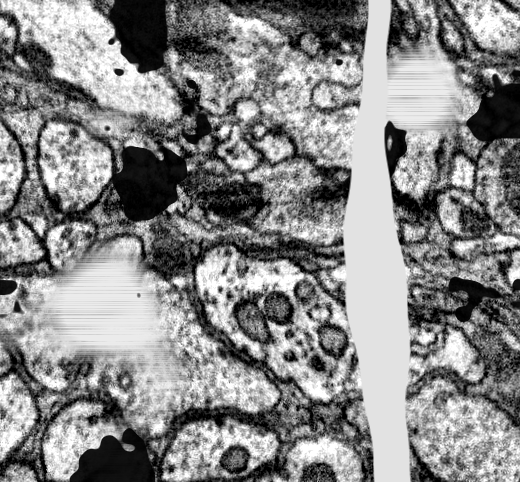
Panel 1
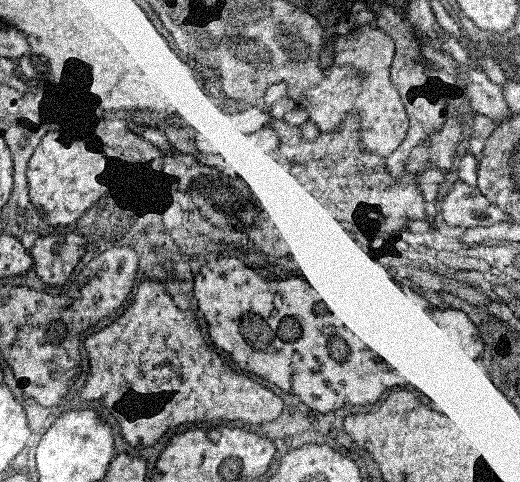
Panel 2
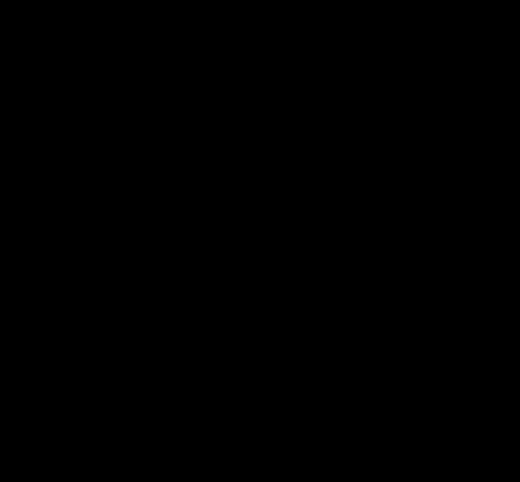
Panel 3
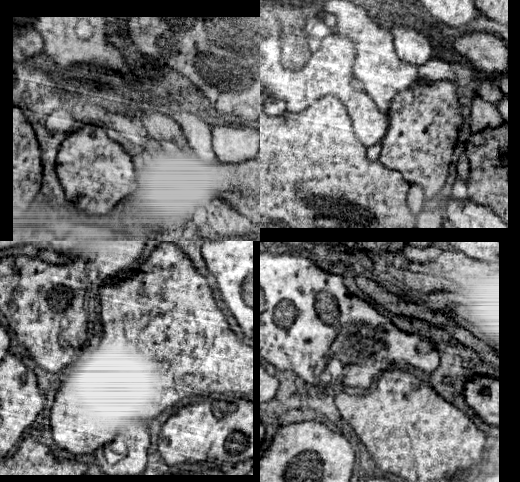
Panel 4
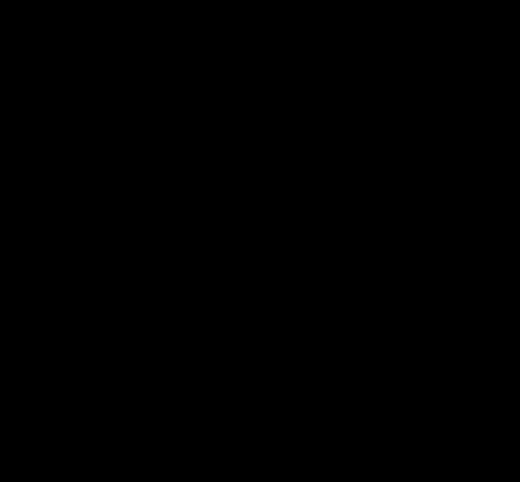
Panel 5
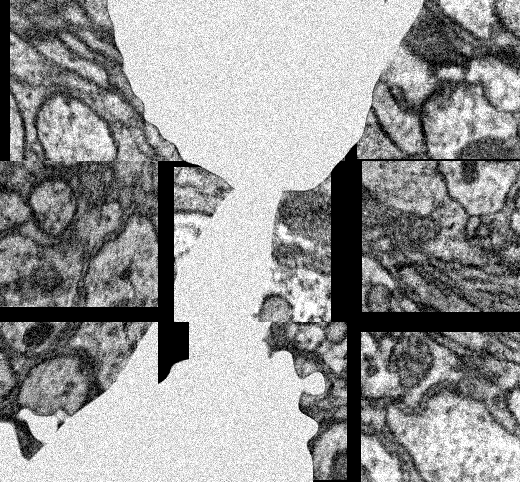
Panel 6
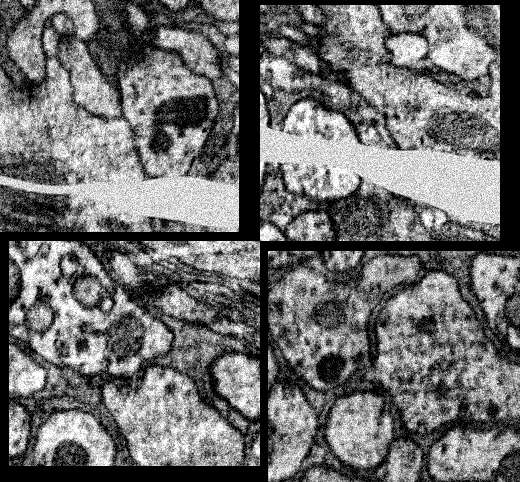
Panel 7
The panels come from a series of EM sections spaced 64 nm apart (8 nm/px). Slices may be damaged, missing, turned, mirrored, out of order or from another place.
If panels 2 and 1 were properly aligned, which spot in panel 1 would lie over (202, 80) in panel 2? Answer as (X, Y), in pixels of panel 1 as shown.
(172, 90)

